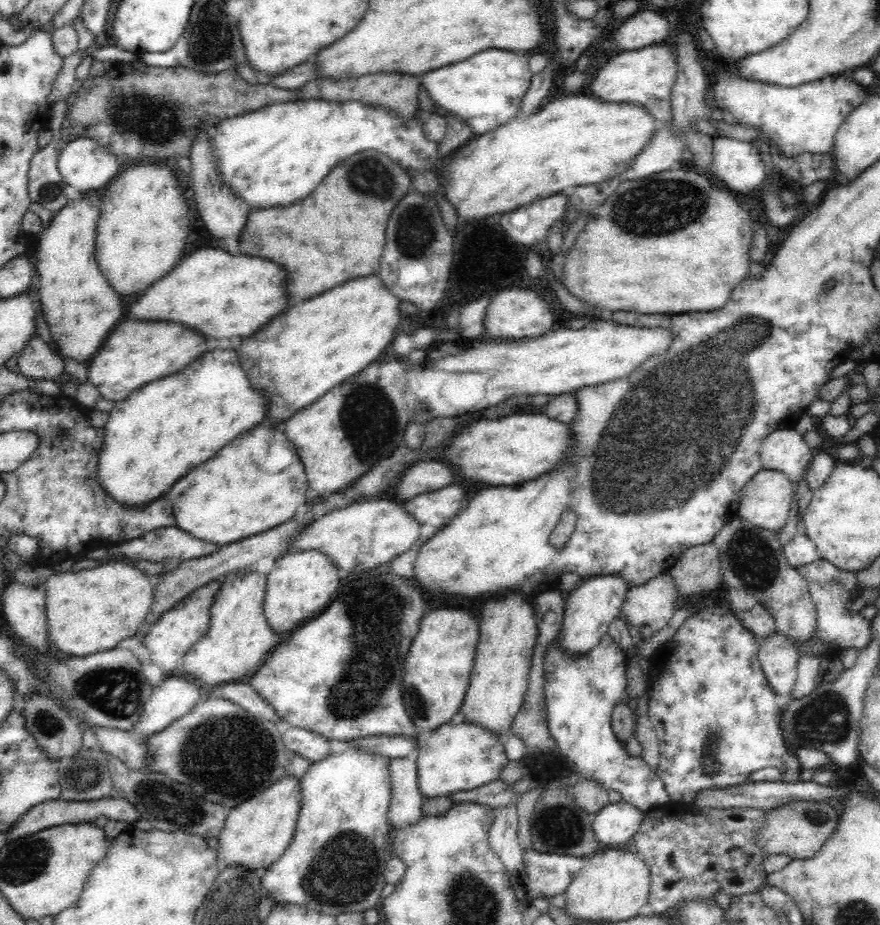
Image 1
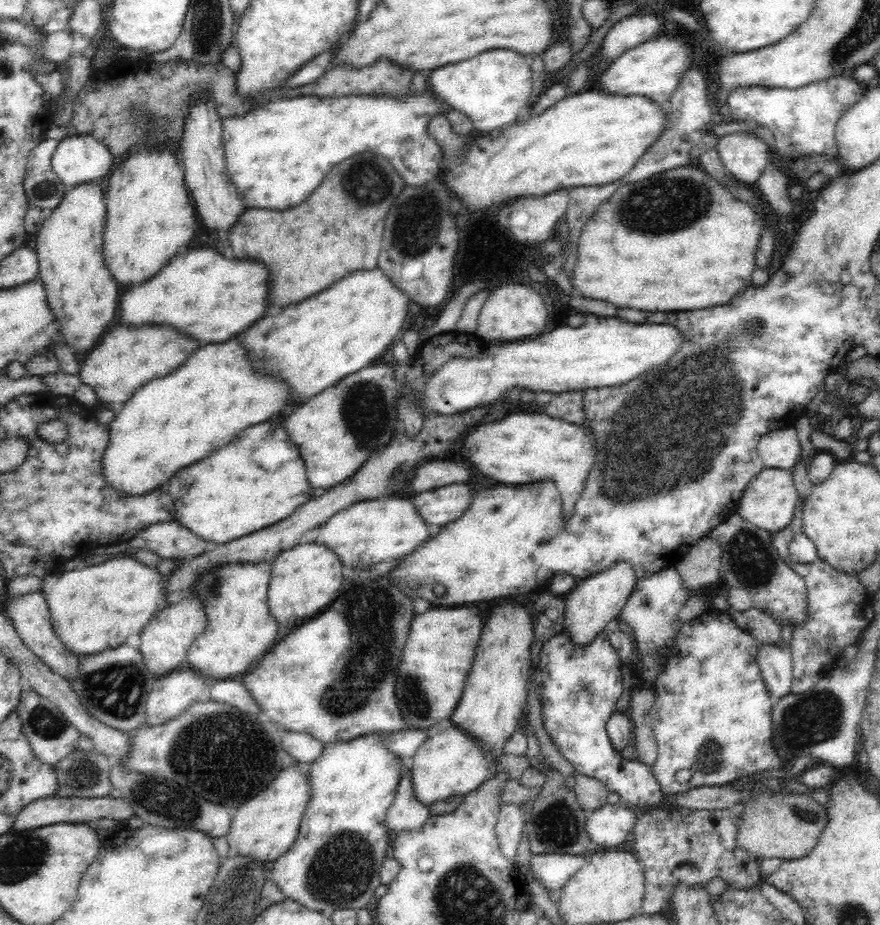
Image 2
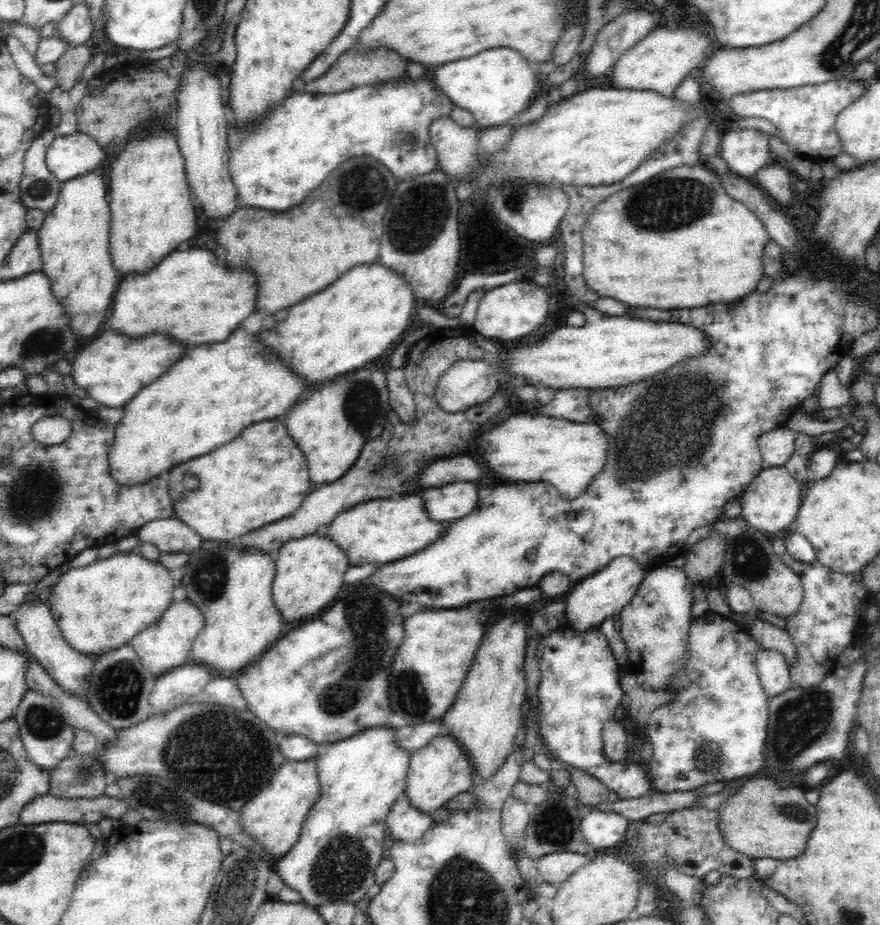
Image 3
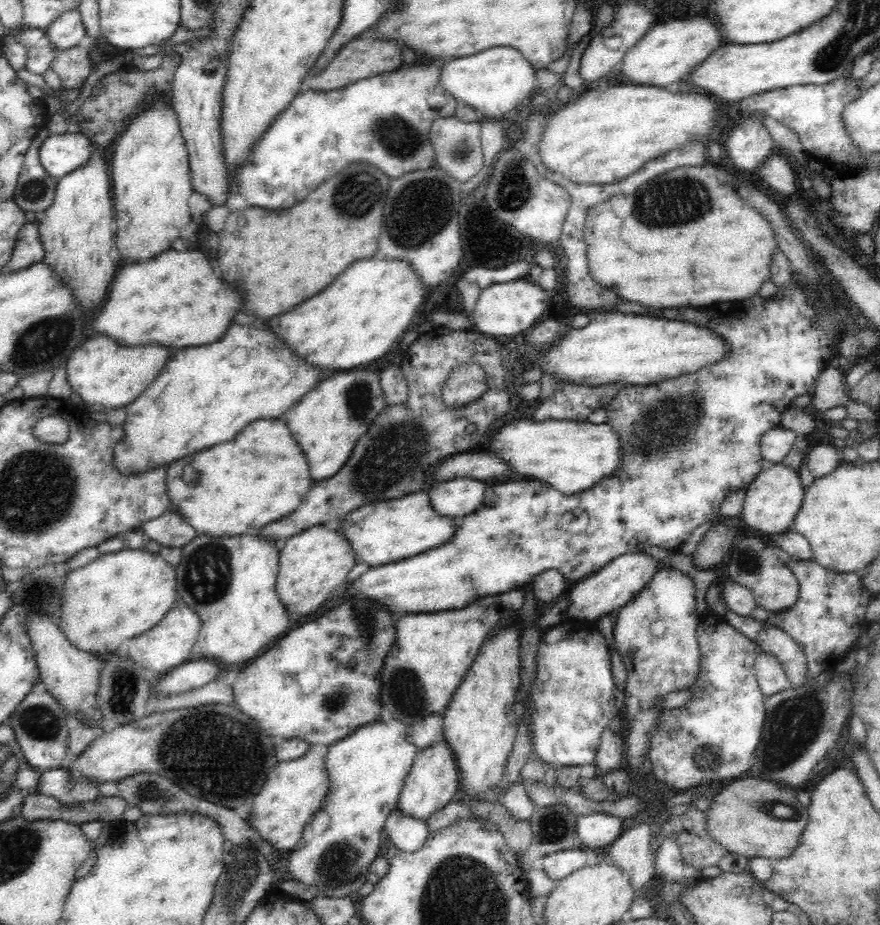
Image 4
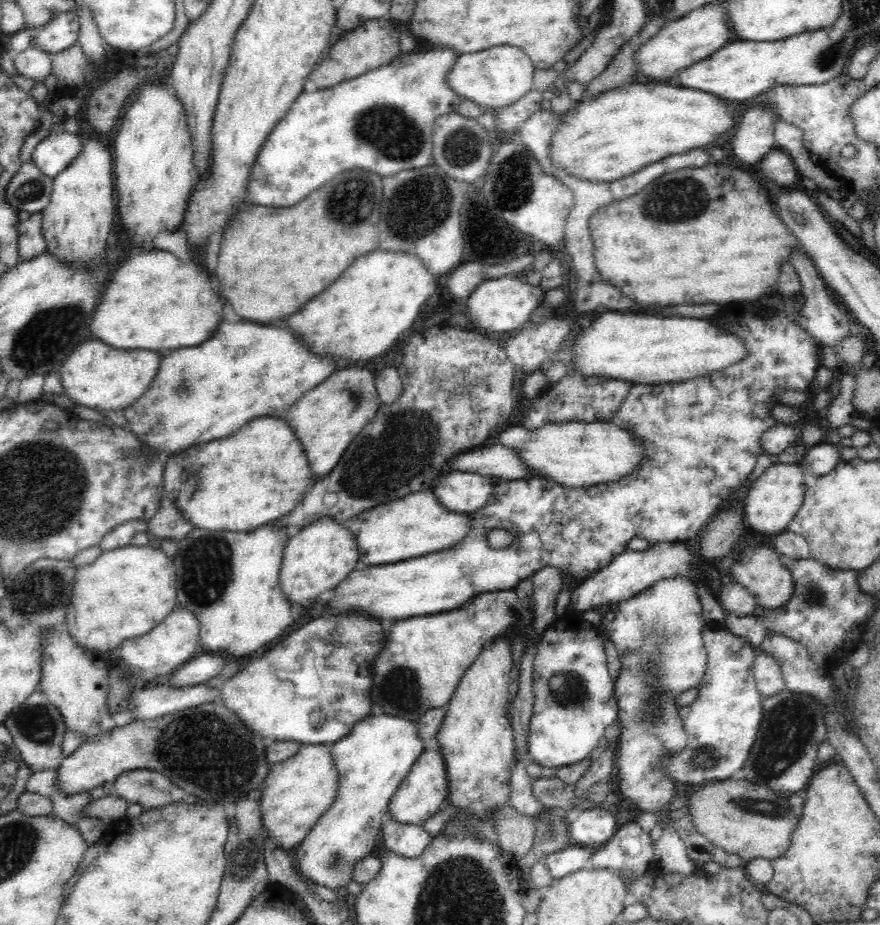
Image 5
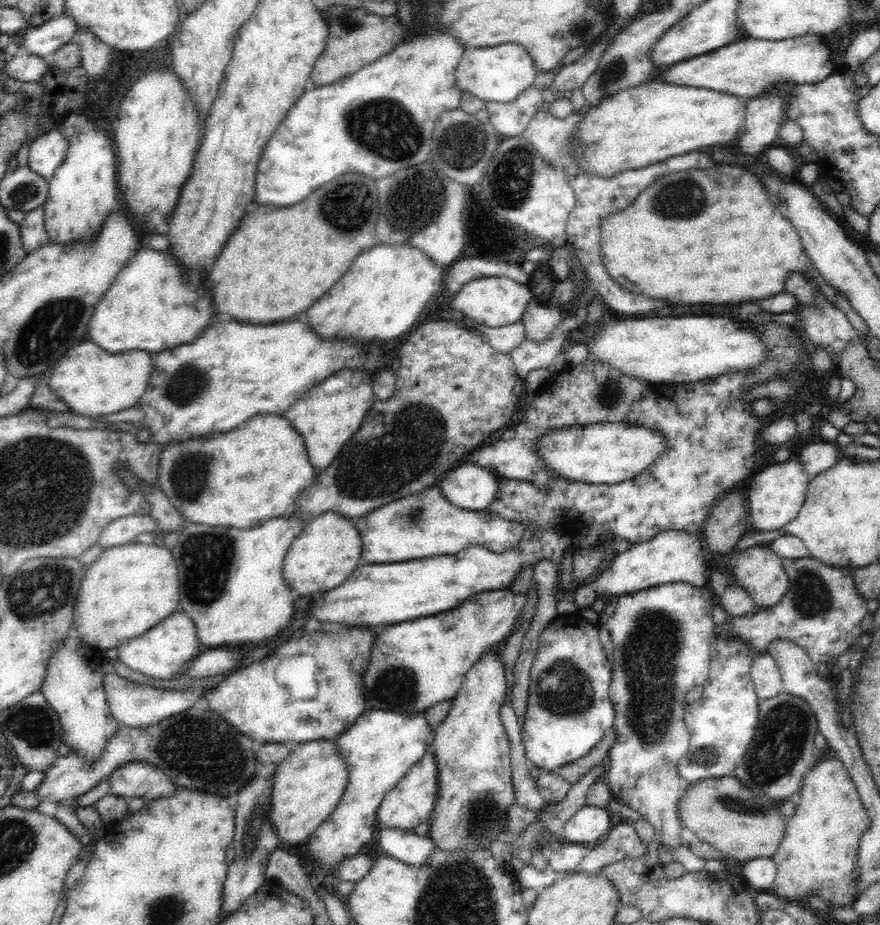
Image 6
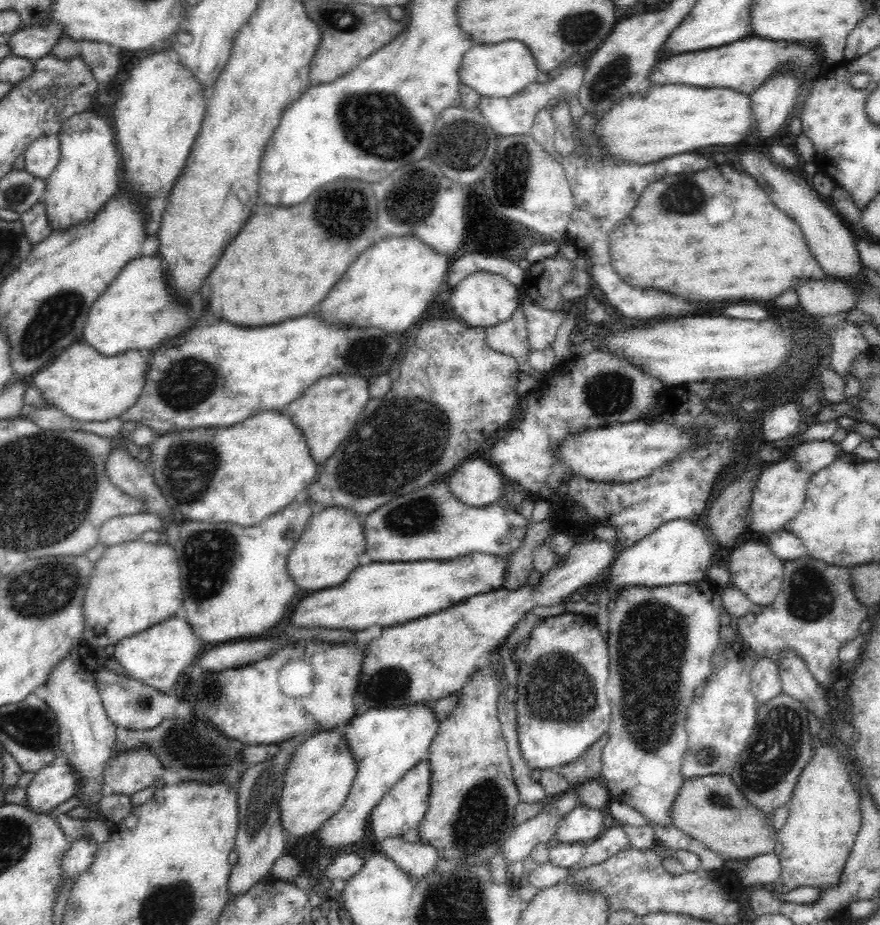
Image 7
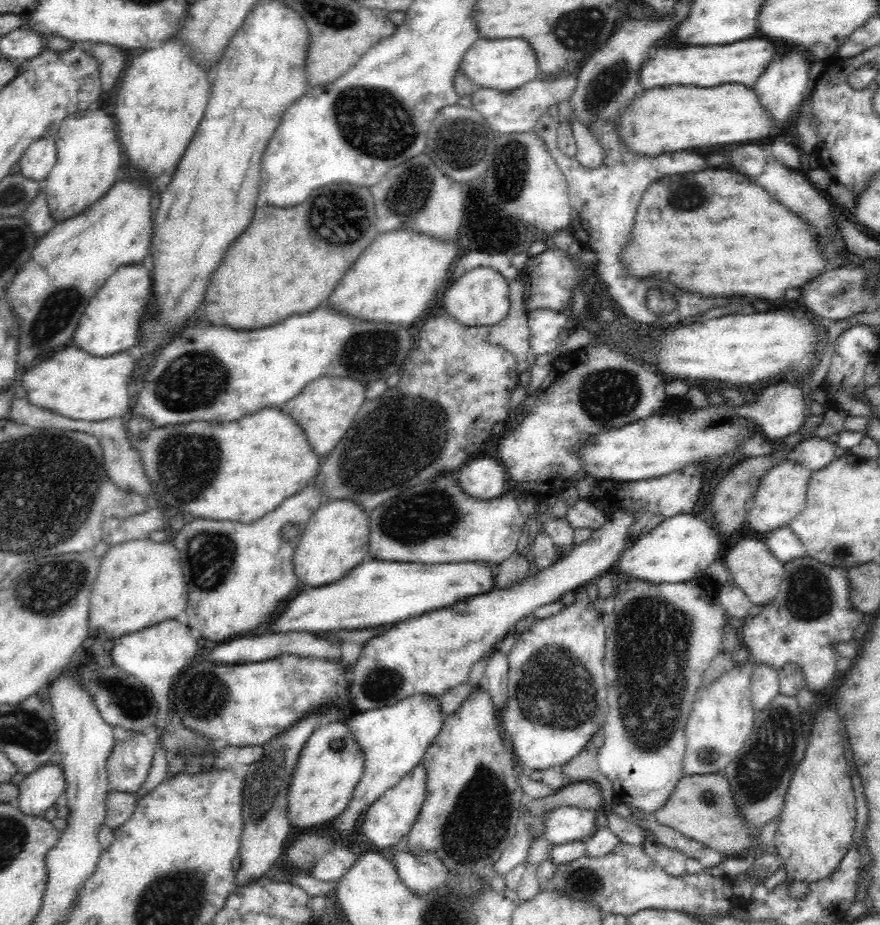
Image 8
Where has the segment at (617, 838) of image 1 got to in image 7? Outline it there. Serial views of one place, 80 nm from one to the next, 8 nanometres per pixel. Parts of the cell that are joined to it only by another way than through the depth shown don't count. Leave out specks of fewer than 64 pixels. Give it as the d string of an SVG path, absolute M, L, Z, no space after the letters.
M575 807L566 817L556 822L552 842L588 842L598 838L604 829L606 828L602 825L602 812L599 809Z

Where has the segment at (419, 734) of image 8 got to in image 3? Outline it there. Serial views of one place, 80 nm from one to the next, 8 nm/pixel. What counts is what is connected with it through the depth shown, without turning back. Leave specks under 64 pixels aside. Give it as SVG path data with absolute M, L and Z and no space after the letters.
M374 726L374 728L366 728L362 733L354 734L354 737L330 743L328 748L326 748L326 753L317 757L317 775L320 781L320 794L318 795L316 804L312 810L310 810L309 816L306 816L304 824L301 828L301 835L298 842L290 849L284 856L276 858L273 860L274 872L282 878L290 888L298 890L300 896L305 898L302 902L306 903L308 906L314 907L318 904L330 904L330 902L358 902L362 900L366 891L372 884L374 884L374 870L378 866L378 862L382 860L382 850L384 850L384 836L386 834L386 819L392 806L398 800L398 797L404 793L405 790L405 780L407 777L407 772L409 769L409 760L411 753L407 750L400 749L398 743L396 743L396 728L392 726Z

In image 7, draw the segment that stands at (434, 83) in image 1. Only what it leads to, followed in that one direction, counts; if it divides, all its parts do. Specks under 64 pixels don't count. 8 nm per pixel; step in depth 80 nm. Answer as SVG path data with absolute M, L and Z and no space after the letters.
M506 40L496 44L472 45L461 60L459 81L471 86L480 96L508 98L527 84L536 81L538 74L534 55L528 46L519 40Z

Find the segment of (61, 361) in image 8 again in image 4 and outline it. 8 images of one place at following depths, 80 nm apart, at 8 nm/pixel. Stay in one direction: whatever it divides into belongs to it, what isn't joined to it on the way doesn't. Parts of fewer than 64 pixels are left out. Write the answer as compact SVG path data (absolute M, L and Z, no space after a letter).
M90 334L82 342L82 346L77 346L70 354L64 368L77 404L87 410L98 408L104 411L110 409L117 411L120 406L128 406L154 382L166 360L168 360L168 348L154 344L124 346L112 338Z

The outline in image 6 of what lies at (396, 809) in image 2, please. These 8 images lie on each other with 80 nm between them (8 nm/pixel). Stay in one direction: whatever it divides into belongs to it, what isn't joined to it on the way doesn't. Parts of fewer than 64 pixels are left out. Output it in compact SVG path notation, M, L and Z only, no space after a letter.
M380 829L378 842L384 854L412 867L429 863L435 849L428 835L418 836L409 830Z

